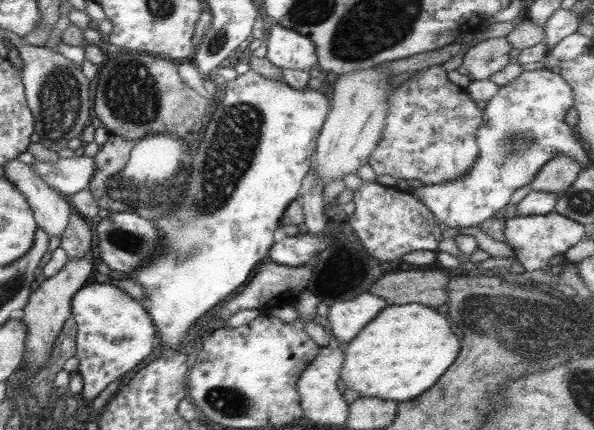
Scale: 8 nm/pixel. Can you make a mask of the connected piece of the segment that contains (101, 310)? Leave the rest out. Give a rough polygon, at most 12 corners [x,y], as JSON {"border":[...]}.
{"border":[[96,281],[73,297],[81,395],[157,351],[139,300]]}

